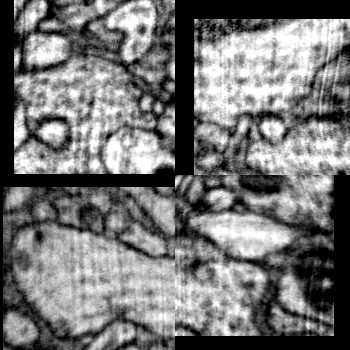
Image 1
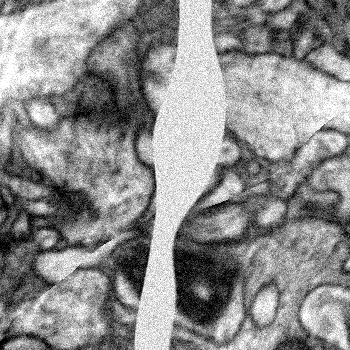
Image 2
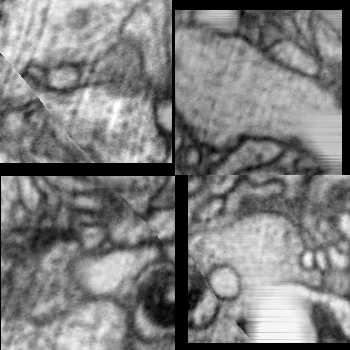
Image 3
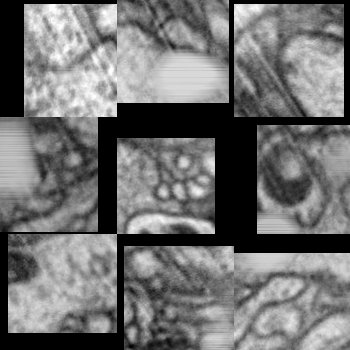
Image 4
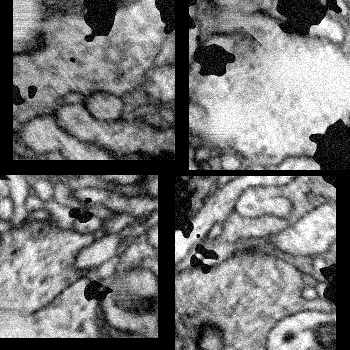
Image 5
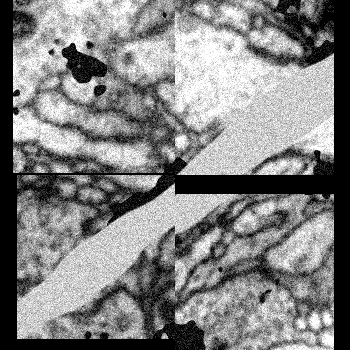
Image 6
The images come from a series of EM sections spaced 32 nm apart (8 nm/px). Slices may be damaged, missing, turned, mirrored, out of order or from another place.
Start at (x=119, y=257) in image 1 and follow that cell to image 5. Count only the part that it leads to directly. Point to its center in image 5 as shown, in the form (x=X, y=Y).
(x=264, y=104)

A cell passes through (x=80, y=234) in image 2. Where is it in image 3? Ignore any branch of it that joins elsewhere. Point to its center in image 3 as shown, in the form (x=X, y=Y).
(x=116, y=145)

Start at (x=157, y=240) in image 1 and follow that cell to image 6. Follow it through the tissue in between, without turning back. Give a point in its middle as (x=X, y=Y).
(x=272, y=41)

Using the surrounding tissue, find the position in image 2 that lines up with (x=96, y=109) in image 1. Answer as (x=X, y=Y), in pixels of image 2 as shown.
(x=302, y=270)

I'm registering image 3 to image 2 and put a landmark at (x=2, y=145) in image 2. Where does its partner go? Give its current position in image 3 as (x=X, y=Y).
(x=33, y=126)

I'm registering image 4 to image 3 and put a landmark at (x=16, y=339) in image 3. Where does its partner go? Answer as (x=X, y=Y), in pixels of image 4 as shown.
(x=38, y=86)

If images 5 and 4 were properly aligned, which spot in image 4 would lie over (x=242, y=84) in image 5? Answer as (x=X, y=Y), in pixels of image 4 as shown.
(x=329, y=77)

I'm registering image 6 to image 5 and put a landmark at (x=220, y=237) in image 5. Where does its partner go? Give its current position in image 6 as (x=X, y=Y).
(x=221, y=259)

